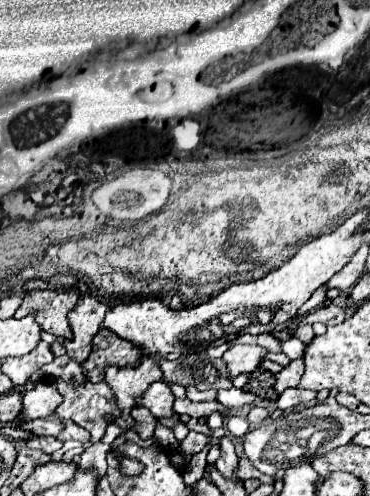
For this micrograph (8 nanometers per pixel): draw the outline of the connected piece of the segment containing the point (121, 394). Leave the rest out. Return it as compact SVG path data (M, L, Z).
M143 358L143 362L137 368L117 368L117 366L109 366L105 372L105 382L109 384L109 388L113 390L117 408L121 410L121 416L117 416L113 420L115 426L119 428L133 428L135 420L127 420L131 410L135 408L139 396L145 394L145 390L149 388L149 384L153 384L155 380L161 380L161 368L157 366L155 360L151 358Z

